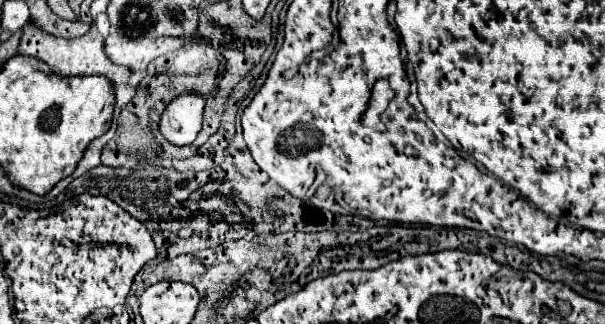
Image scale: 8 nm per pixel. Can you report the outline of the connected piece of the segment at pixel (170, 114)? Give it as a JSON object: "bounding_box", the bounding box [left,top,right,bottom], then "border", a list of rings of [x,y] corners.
{"bounding_box":[159,91,205,147],"border":[[[185,91],[173,97],[173,101],[165,107],[159,121],[159,135],[175,145],[185,147],[195,141],[201,131],[205,111],[205,97],[197,91]]]}

